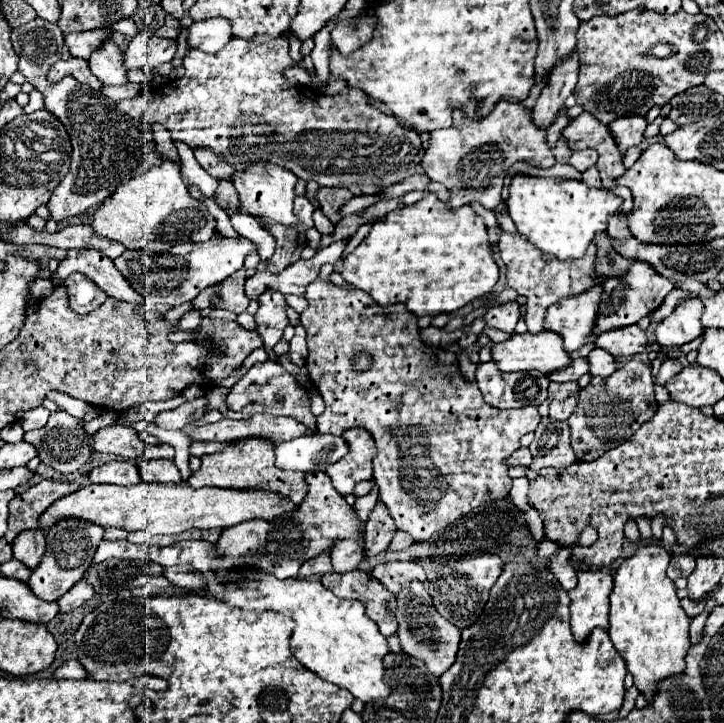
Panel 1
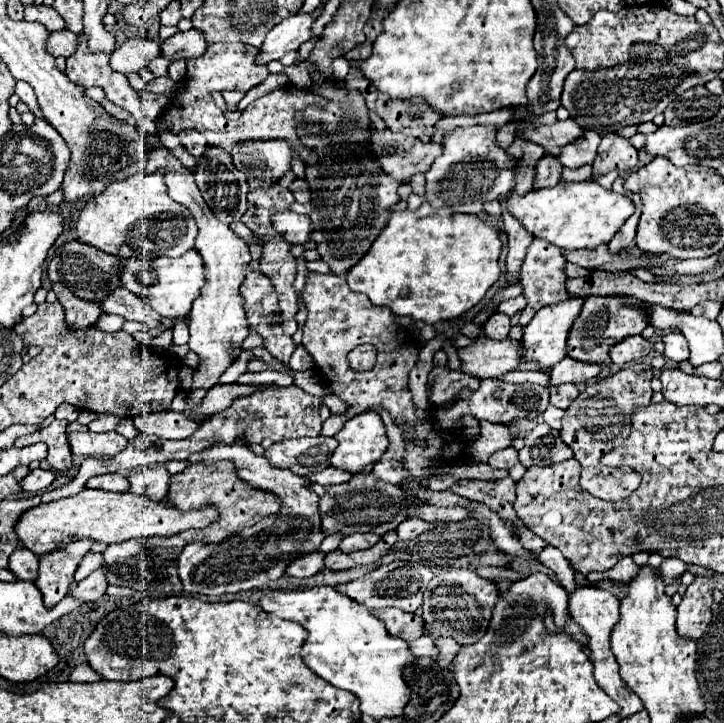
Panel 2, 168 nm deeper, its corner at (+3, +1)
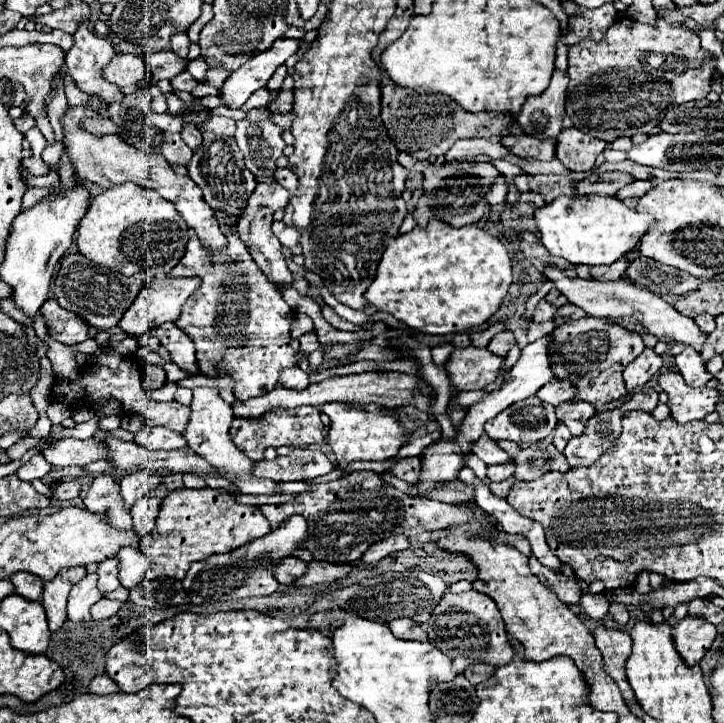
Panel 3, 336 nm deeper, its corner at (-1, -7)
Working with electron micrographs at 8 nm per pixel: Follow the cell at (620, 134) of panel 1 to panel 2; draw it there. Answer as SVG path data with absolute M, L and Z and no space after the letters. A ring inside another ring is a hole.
M608 132L602 136L598 156L592 164L594 174L606 174L610 170L626 170L634 168L638 162L638 150L632 146L630 138L620 136L616 132Z

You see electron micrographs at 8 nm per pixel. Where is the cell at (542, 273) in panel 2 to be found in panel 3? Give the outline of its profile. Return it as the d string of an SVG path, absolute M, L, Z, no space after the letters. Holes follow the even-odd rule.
M540 300L538 306L536 306L536 310L534 310L532 320L534 320L534 322L546 322L546 320L552 320L552 318L554 318L554 312L556 312L554 306L550 306L546 300Z

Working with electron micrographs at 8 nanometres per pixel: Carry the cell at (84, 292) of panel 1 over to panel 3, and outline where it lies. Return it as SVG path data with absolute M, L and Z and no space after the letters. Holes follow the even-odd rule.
M46 300L40 314L46 320L48 334L62 344L74 346L88 338L88 324L80 316L60 308L56 300Z

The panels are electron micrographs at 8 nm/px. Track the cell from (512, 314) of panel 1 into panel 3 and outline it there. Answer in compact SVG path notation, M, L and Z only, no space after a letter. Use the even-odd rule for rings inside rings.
M504 330L504 332L496 334L496 336L490 340L488 350L490 350L492 354L504 358L512 346L514 346L514 334L512 334L510 330Z

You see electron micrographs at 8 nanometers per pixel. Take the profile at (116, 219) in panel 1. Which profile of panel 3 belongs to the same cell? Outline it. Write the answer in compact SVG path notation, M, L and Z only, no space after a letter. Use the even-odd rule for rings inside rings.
M132 182L114 186L96 196L78 224L76 238L76 246L82 256L126 276L138 272L166 276L184 256L186 244L188 226L176 206L164 200L158 192L150 192Z

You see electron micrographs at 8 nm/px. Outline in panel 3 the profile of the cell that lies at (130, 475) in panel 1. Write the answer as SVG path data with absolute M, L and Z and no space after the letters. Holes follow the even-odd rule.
M96 476L84 498L84 506L94 514L106 514L108 524L120 530L132 530L132 516L124 508L120 488L110 476Z

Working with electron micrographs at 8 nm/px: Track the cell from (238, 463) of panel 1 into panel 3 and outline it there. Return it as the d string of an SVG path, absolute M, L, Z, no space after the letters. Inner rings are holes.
M180 488L162 500L154 532L154 538L144 538L140 546L148 558L146 578L168 576L184 580L192 562L206 560L212 554L236 550L256 538L262 538L270 532L270 524L258 506L238 504L234 502L234 496L224 490Z

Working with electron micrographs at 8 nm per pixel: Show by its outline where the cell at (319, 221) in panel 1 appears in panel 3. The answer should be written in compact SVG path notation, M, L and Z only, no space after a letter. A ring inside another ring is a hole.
M274 222L272 230L274 230L274 234L276 234L276 238L280 240L282 246L292 248L292 246L298 244L298 238L300 238L300 236L298 236L298 232L296 232L292 226L286 226L284 222Z

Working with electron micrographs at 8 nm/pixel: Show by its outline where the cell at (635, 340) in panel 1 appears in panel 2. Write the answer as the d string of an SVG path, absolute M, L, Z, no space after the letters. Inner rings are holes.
M628 336L628 340L620 340L620 344L612 346L610 358L614 364L624 366L628 362L644 358L652 350L652 344L642 336Z

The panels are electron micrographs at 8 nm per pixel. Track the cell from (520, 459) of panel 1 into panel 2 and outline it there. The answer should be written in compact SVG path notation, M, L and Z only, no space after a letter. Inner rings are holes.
M508 446L508 448L504 448L504 450L498 450L498 452L494 452L494 454L490 456L488 464L490 464L492 468L510 470L512 466L518 464L518 450L512 448L512 446Z

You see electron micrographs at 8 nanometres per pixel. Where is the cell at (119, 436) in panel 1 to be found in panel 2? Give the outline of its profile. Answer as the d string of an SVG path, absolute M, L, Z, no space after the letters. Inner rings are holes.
M70 432L68 442L74 456L94 456L94 458L112 458L128 446L128 440L118 432Z

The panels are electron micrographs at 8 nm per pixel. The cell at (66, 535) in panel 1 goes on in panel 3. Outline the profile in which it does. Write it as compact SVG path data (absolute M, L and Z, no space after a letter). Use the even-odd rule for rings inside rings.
M78 566L78 568L68 568L68 570L60 572L54 580L44 584L44 594L42 594L40 602L42 602L44 610L46 610L48 626L50 626L52 632L56 632L56 628L62 628L62 624L66 622L66 598L68 598L68 592L84 576L86 576L86 568Z

